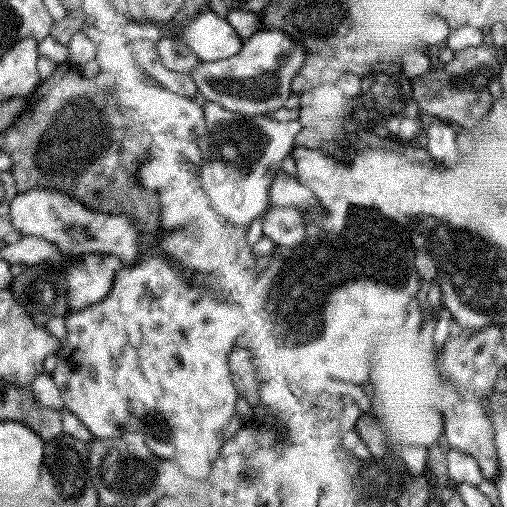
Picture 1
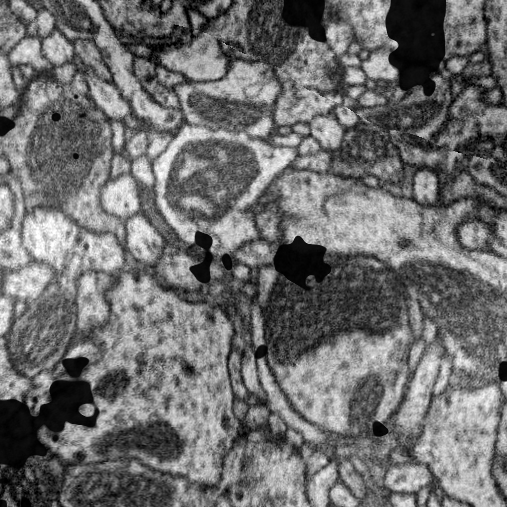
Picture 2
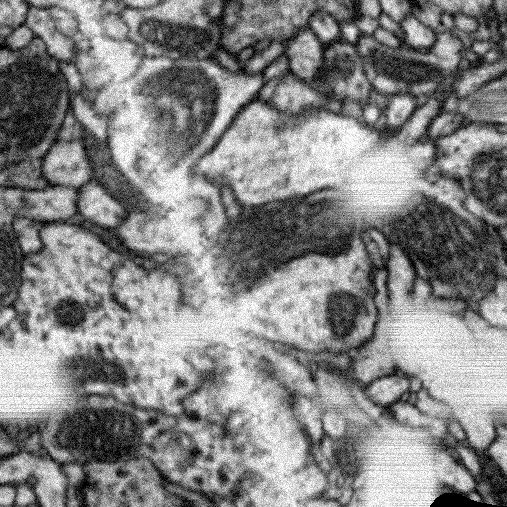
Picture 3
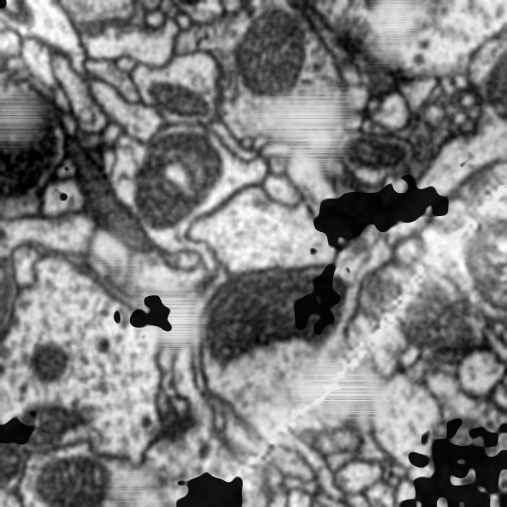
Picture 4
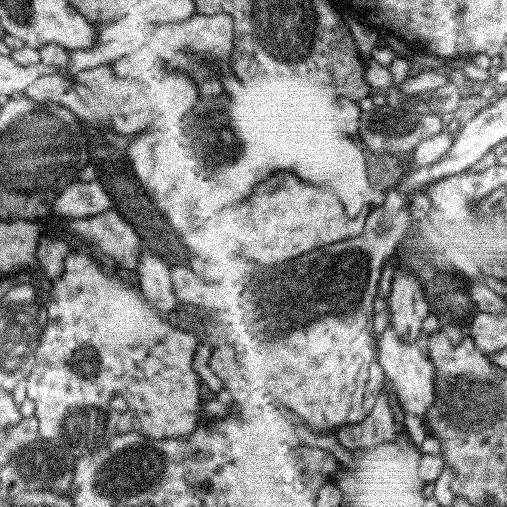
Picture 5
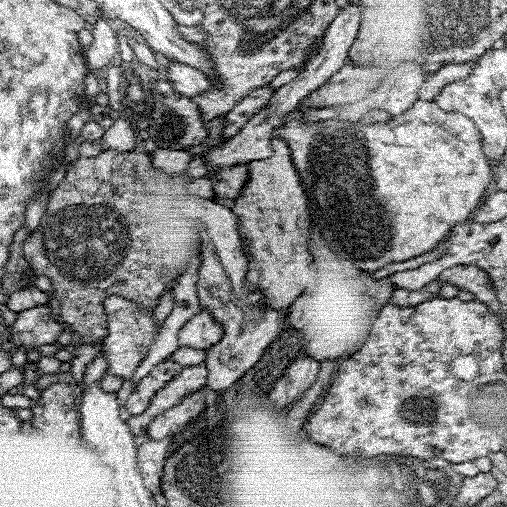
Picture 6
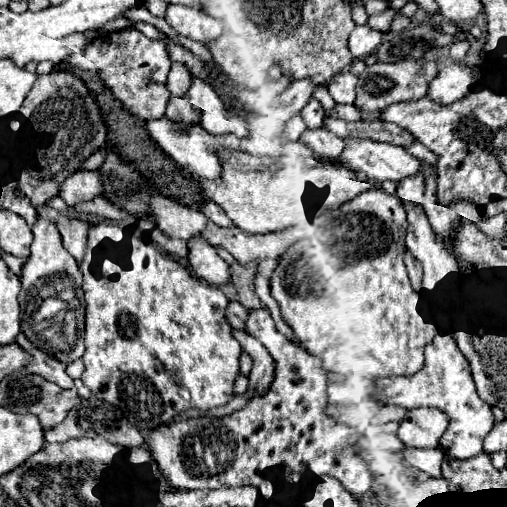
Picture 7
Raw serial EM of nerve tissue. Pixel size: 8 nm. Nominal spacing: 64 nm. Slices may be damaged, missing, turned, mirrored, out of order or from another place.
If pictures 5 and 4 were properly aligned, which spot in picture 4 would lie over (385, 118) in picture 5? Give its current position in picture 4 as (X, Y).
(359, 145)

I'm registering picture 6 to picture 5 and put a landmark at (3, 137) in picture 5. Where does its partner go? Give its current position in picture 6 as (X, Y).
(206, 504)

